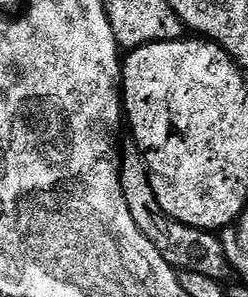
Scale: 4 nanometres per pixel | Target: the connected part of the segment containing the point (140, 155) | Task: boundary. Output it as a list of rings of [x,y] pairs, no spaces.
[[[133,141],[127,143],[127,147],[125,144],[121,148],[120,189],[124,189],[124,201],[128,204],[128,213],[132,213],[132,221],[136,221],[136,229],[140,229],[140,233],[144,233],[144,237],[148,237],[148,241],[152,241],[152,245],[156,245],[160,257],[164,257],[164,261],[168,261],[168,265],[173,267],[175,271],[200,273],[203,277],[208,277],[209,279],[225,280],[225,275],[229,276],[231,269],[228,257],[224,253],[224,245],[221,238],[215,232],[201,231],[199,227],[184,225],[180,221],[176,221],[168,213],[164,213],[164,209],[160,209],[160,201],[156,201],[156,193],[152,193],[150,170],[146,167],[145,154],[140,150],[137,143]]]

